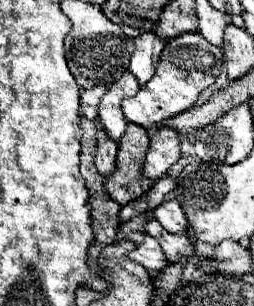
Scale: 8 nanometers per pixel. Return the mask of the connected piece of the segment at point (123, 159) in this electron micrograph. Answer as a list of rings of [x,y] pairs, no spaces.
[[[128,124],[124,136],[118,142],[116,172],[106,176],[106,192],[112,200],[126,206],[152,188],[152,180],[142,176],[146,148],[150,146],[148,132],[138,124]]]

